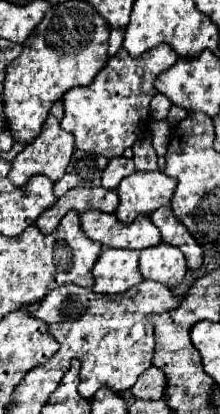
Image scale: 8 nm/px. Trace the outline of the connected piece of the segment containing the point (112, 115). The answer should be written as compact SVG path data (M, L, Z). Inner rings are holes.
M166 43L156 45L136 59L120 49L118 55L108 59L106 67L94 77L90 85L74 87L72 91L64 93L62 103L66 111L60 121L62 129L74 135L76 147L82 151L104 155L108 159L122 155L124 149L132 147L132 143L150 125L150 101L156 95L156 75L172 67L176 61L176 51L172 51L172 47L168 47Z

